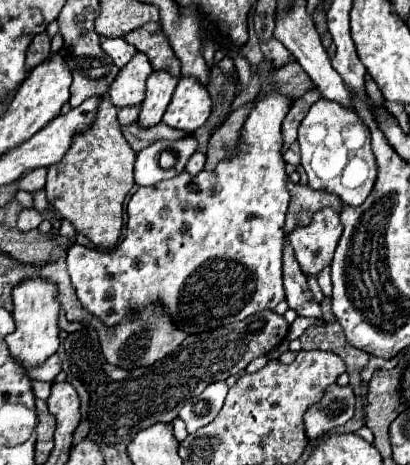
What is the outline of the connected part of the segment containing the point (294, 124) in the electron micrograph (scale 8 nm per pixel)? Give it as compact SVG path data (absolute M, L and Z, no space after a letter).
M312 89L312 91L308 91L308 93L304 93L304 97L300 97L300 99L294 101L294 105L292 105L292 109L288 111L288 115L286 115L286 119L284 119L284 125L282 125L282 135L284 135L284 149L282 149L282 151L286 151L286 147L290 147L290 145L296 141L298 125L300 125L302 119L306 117L308 109L310 109L320 97L322 97L320 91L318 91L318 89Z

